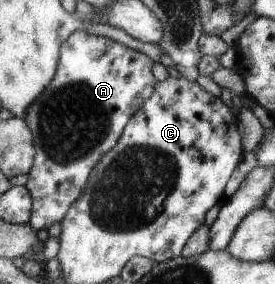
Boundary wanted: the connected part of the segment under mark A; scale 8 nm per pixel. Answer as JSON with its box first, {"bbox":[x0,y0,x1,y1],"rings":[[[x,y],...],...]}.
{"bbox":[24,30,157,232],"rings":[[[76,30],[70,34],[70,37],[64,41],[62,49],[59,51],[59,60],[57,65],[57,75],[50,83],[50,87],[46,89],[37,99],[36,102],[30,105],[30,111],[27,111],[27,115],[24,119],[27,121],[28,127],[32,130],[33,142],[35,147],[35,156],[32,169],[27,173],[28,180],[25,185],[30,191],[33,198],[32,214],[29,219],[29,223],[37,232],[42,229],[48,230],[53,223],[62,221],[62,218],[66,215],[70,205],[74,203],[75,199],[79,199],[82,189],[88,181],[88,177],[91,177],[91,171],[94,166],[102,159],[102,156],[108,151],[112,150],[116,142],[120,139],[120,136],[124,133],[125,127],[130,123],[134,114],[141,109],[142,105],[146,103],[147,99],[153,95],[153,91],[157,85],[157,79],[155,78],[153,67],[155,62],[146,56],[146,54],[133,50],[122,43],[116,42],[111,38],[93,35],[86,30]]]}

